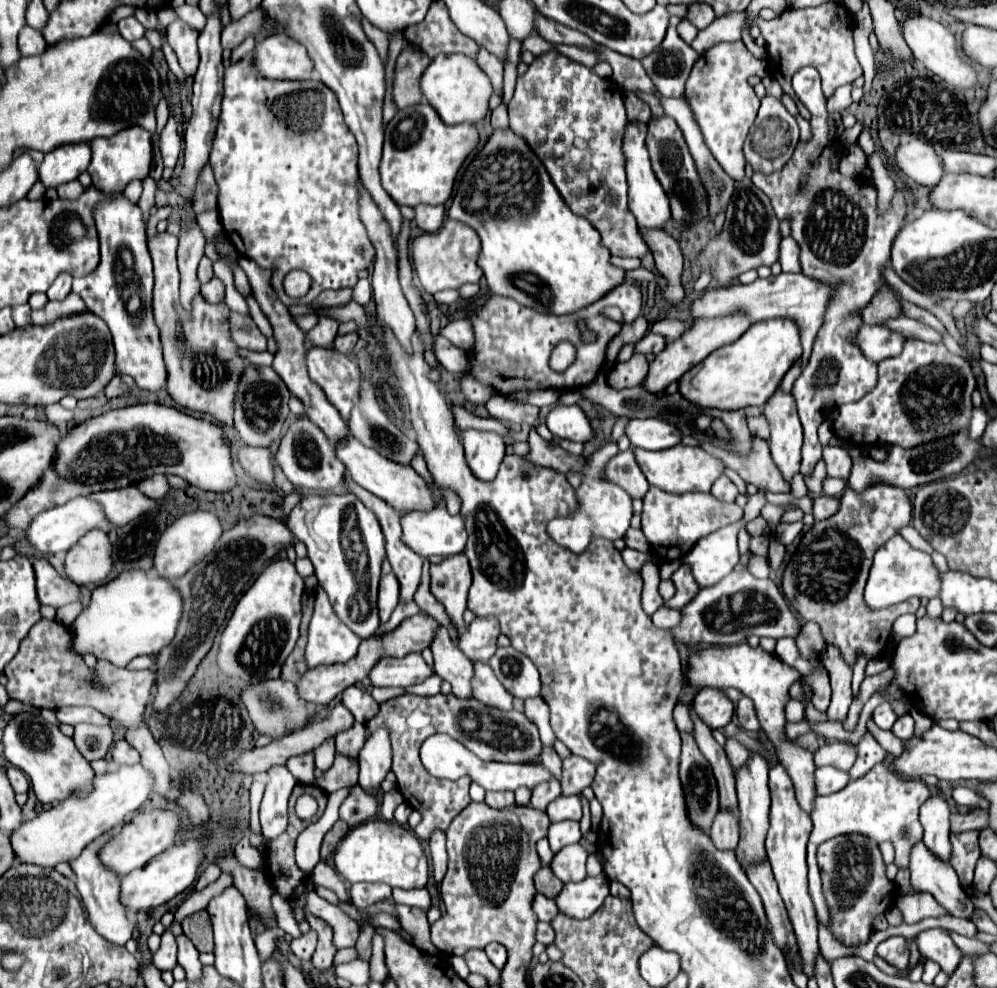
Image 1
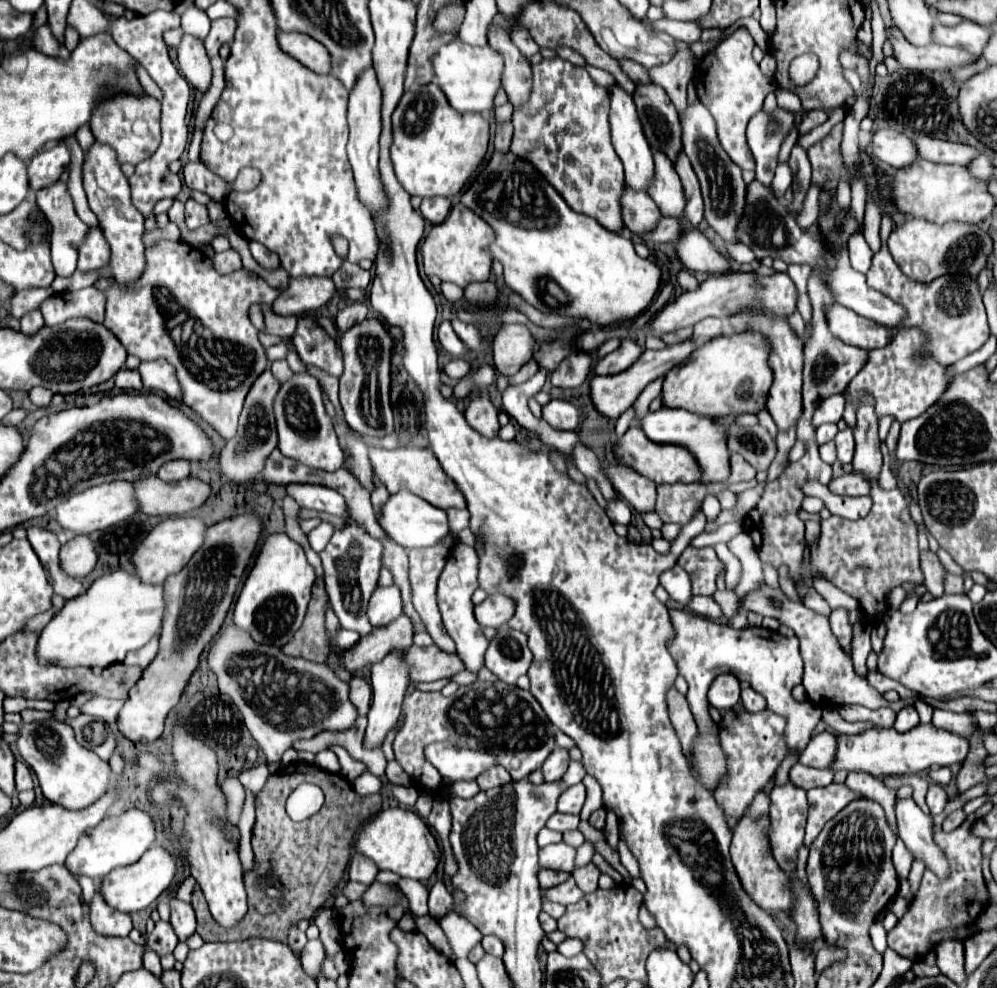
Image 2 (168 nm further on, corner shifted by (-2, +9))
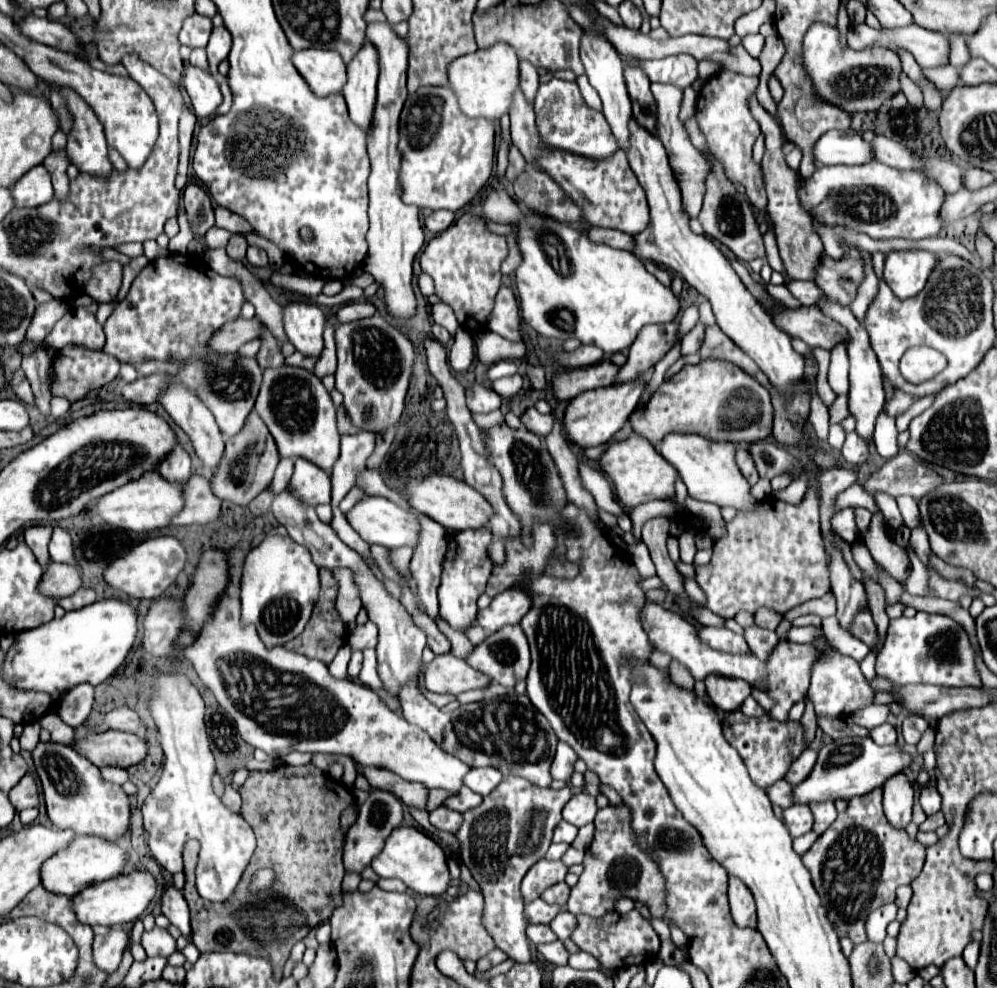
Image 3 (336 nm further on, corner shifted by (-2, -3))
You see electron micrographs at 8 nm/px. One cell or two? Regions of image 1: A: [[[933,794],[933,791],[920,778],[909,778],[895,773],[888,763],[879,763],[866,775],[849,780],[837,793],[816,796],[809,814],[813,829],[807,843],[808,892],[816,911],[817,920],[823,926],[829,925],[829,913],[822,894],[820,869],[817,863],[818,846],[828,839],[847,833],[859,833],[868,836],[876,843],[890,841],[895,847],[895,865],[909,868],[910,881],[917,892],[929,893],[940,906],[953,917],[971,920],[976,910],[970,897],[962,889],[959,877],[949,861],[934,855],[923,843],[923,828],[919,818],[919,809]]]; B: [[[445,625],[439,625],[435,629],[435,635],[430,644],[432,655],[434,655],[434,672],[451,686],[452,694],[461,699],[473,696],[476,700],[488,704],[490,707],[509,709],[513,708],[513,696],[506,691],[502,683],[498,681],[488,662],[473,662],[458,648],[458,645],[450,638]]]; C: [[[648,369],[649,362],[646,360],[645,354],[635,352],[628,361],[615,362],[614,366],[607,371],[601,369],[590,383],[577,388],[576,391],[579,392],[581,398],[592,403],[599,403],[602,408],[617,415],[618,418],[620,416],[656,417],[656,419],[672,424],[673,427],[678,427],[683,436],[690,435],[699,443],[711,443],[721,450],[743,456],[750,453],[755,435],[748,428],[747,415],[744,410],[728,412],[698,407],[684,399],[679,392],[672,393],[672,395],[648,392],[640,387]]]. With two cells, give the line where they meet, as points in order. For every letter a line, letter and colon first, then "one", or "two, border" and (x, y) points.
A: two, border (922, 840), (915, 841), (912, 844), (908, 856), (909, 867)
B: two, border (473, 662), (470, 679), (472, 695)
C: two, border (606, 371), (605, 381), (613, 388), (622, 389), (636, 385), (639, 387)

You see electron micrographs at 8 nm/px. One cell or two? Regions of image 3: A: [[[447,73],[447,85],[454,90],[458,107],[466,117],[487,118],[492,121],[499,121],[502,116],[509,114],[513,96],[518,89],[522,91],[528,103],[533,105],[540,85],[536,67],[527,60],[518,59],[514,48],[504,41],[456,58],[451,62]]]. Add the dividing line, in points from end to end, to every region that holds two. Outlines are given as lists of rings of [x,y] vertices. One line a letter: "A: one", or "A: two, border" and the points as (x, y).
A: two, border (521, 60), (518, 67), (519, 88)

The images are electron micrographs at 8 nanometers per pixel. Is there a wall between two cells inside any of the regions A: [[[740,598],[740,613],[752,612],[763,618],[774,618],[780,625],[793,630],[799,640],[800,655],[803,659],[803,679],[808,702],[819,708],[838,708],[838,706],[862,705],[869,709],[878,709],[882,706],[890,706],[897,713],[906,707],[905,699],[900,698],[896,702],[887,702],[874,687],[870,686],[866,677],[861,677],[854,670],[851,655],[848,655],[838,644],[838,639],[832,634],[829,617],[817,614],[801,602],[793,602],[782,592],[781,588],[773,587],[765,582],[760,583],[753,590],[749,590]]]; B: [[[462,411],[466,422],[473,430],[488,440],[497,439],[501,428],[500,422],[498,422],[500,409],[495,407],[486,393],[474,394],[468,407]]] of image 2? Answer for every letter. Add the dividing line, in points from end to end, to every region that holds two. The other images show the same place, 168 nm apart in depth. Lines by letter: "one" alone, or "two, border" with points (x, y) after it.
A: one
B: one

